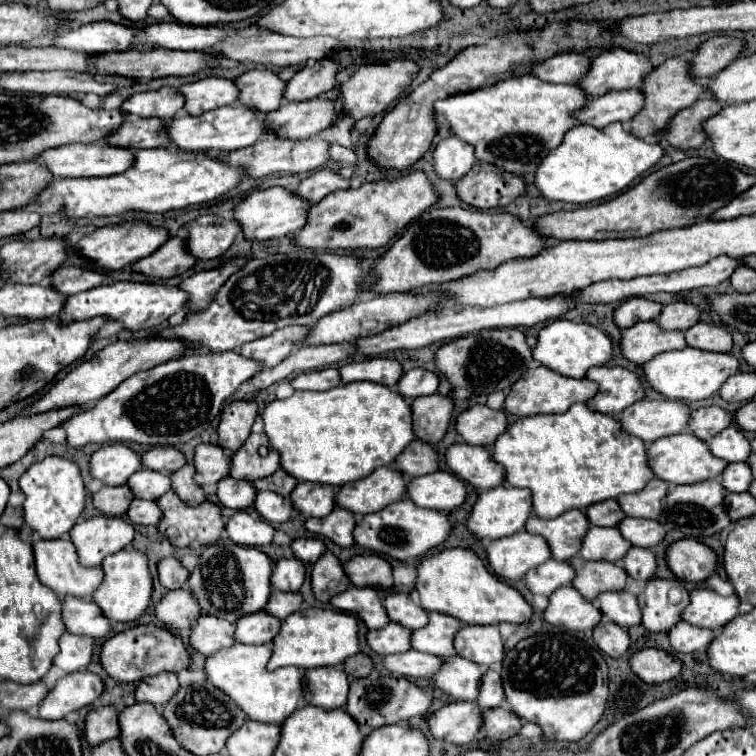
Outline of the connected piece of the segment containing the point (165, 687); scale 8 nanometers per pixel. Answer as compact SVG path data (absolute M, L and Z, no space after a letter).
M161 672L157 676L145 678L139 682L135 698L137 702L149 702L157 708L163 708L179 690L179 680L177 674L173 672Z

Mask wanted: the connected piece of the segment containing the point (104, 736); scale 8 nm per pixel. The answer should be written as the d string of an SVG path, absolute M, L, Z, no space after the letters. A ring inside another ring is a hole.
M115 706L95 708L87 714L85 738L91 748L99 746L105 740L119 736L119 712Z

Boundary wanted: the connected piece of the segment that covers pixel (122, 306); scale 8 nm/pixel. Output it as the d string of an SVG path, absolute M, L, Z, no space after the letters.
M113 282L101 284L97 288L71 294L65 300L63 310L59 312L59 322L69 324L75 320L89 320L95 316L103 316L107 320L121 322L125 330L149 330L167 322L171 314L185 306L187 296L179 288L165 288L159 284L137 284L137 282Z

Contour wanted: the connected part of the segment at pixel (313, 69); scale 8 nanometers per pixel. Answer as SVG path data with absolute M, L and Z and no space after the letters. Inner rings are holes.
M317 60L311 66L299 70L285 86L285 100L303 102L313 100L335 86L335 74L339 64L333 60Z

